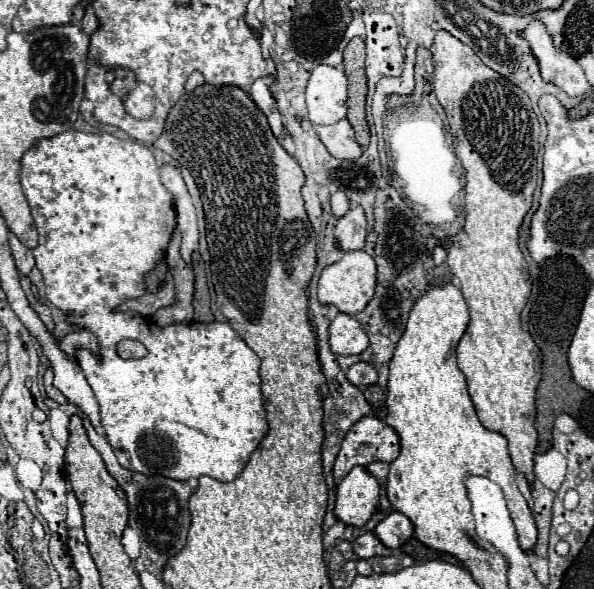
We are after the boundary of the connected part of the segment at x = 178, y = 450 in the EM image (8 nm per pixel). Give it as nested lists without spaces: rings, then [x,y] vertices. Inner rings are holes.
[[[67,130],[61,132],[53,138],[41,138],[37,140],[21,158],[21,186],[25,192],[25,198],[31,206],[31,214],[39,232],[39,242],[37,248],[33,250],[35,254],[35,262],[37,268],[43,274],[43,282],[45,282],[45,294],[49,298],[49,302],[53,306],[57,306],[59,310],[65,312],[67,322],[73,326],[79,326],[81,330],[89,330],[97,336],[99,342],[99,358],[87,350],[87,348],[79,348],[75,352],[75,358],[89,382],[89,386],[95,392],[95,398],[99,402],[99,416],[101,416],[101,426],[105,428],[107,440],[119,460],[119,464],[123,468],[129,470],[139,470],[143,474],[163,474],[167,478],[179,478],[179,480],[187,480],[187,478],[199,478],[199,476],[211,476],[215,480],[221,482],[231,482],[235,480],[241,470],[245,468],[249,456],[253,454],[253,450],[259,446],[259,442],[263,440],[263,434],[267,432],[267,420],[265,420],[265,410],[263,410],[263,396],[261,396],[261,378],[259,378],[259,358],[257,354],[243,342],[243,338],[231,328],[231,324],[227,322],[209,322],[209,324],[171,324],[165,328],[159,328],[157,324],[153,324],[149,318],[139,316],[137,312],[117,312],[119,302],[125,302],[129,298],[139,298],[147,292],[145,288],[145,274],[151,272],[159,260],[165,258],[171,234],[175,230],[175,208],[173,208],[173,198],[167,192],[167,188],[161,184],[161,167],[155,162],[153,152],[131,139],[115,138],[109,132],[97,132],[97,134],[85,134],[79,130]],[[123,338],[133,338],[145,344],[147,348],[147,356],[143,358],[131,358],[131,360],[123,360],[117,354],[117,342]]]

